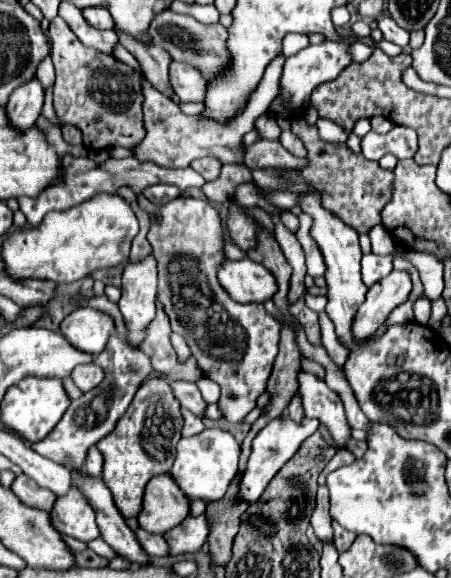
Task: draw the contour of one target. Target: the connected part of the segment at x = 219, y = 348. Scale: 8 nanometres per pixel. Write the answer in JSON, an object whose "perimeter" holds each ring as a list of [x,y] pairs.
{"perimeter":[[[138,194],[136,198],[142,210],[158,218],[158,224],[152,224],[148,232],[148,240],[154,248],[154,258],[156,258],[156,268],[158,268],[158,300],[162,302],[164,312],[170,318],[172,332],[180,334],[186,340],[204,376],[212,378],[222,388],[222,396],[218,400],[222,416],[228,422],[242,422],[242,418],[246,418],[246,414],[256,408],[258,396],[264,394],[266,390],[266,382],[270,378],[272,364],[278,354],[280,322],[274,316],[270,316],[262,304],[234,302],[228,296],[228,292],[220,286],[216,278],[216,270],[220,262],[226,260],[224,250],[222,250],[224,226],[218,212],[210,206],[210,202],[194,200],[194,198],[188,198],[188,200],[176,198],[168,202],[166,206],[154,206],[142,194]]]}

